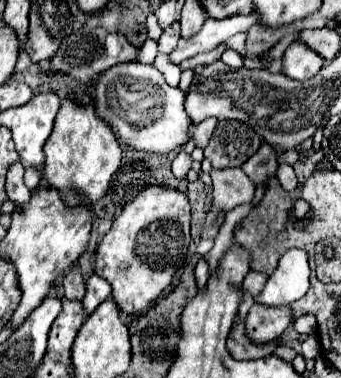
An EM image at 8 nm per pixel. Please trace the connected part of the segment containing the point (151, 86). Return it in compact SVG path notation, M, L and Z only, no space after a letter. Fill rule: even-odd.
M121 63L105 71L93 85L89 101L95 101L97 115L107 121L115 135L129 147L151 153L171 153L191 137L191 119L185 113L185 91L167 85L165 77L143 63Z

